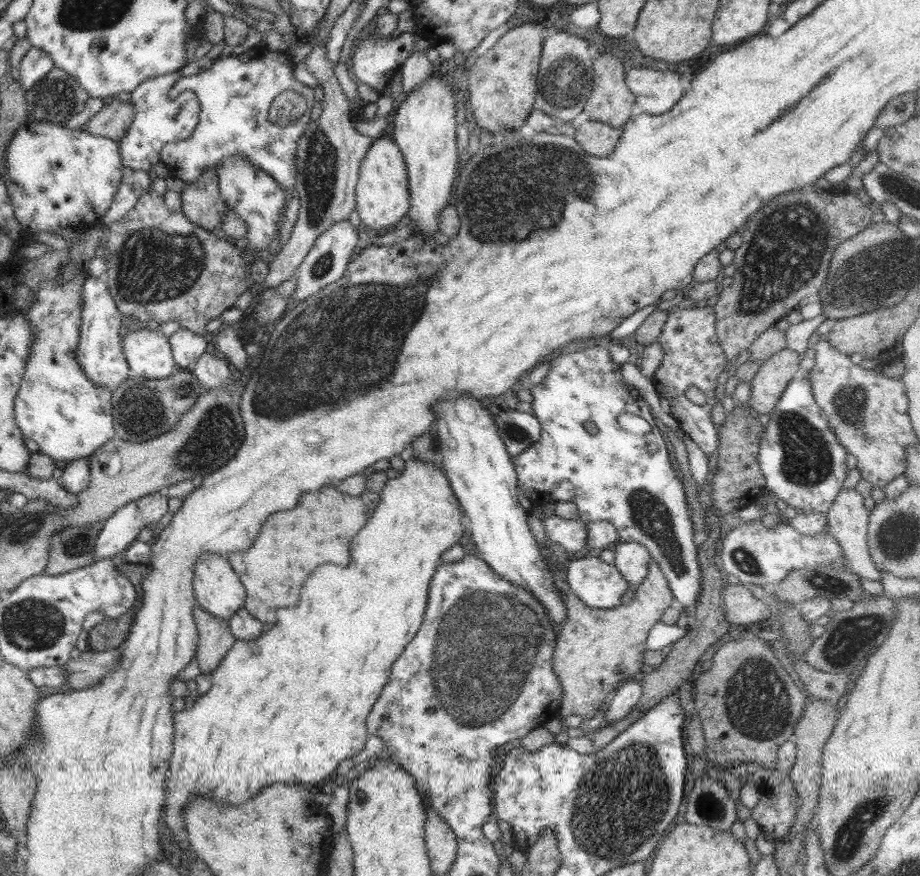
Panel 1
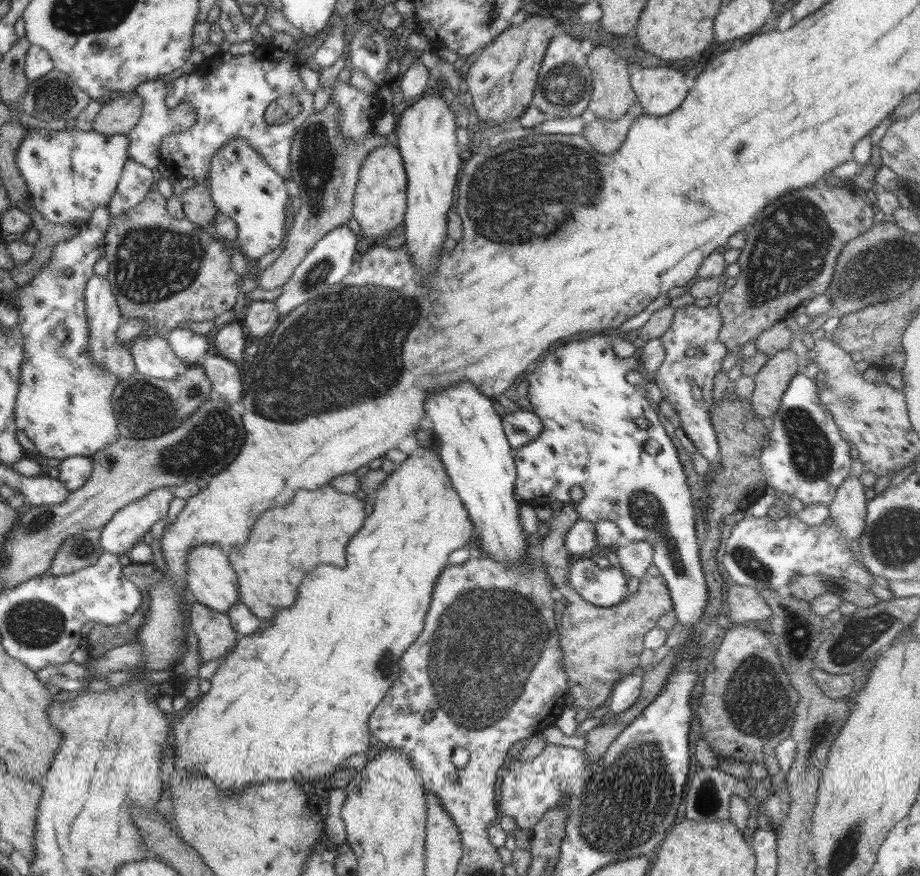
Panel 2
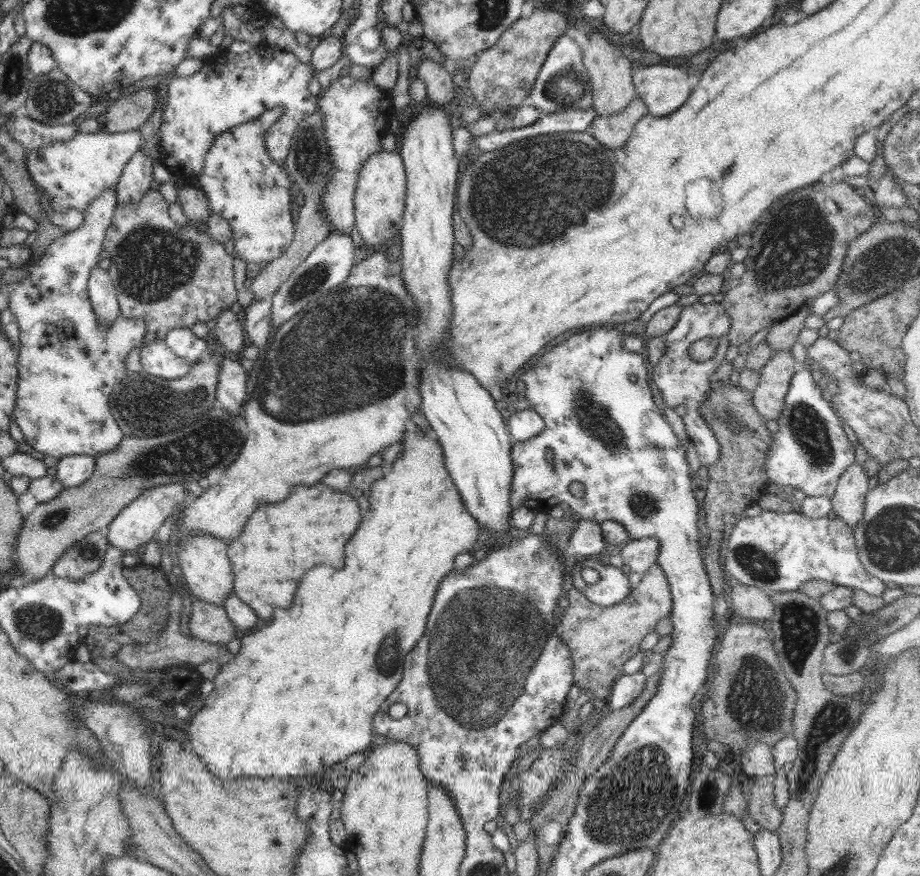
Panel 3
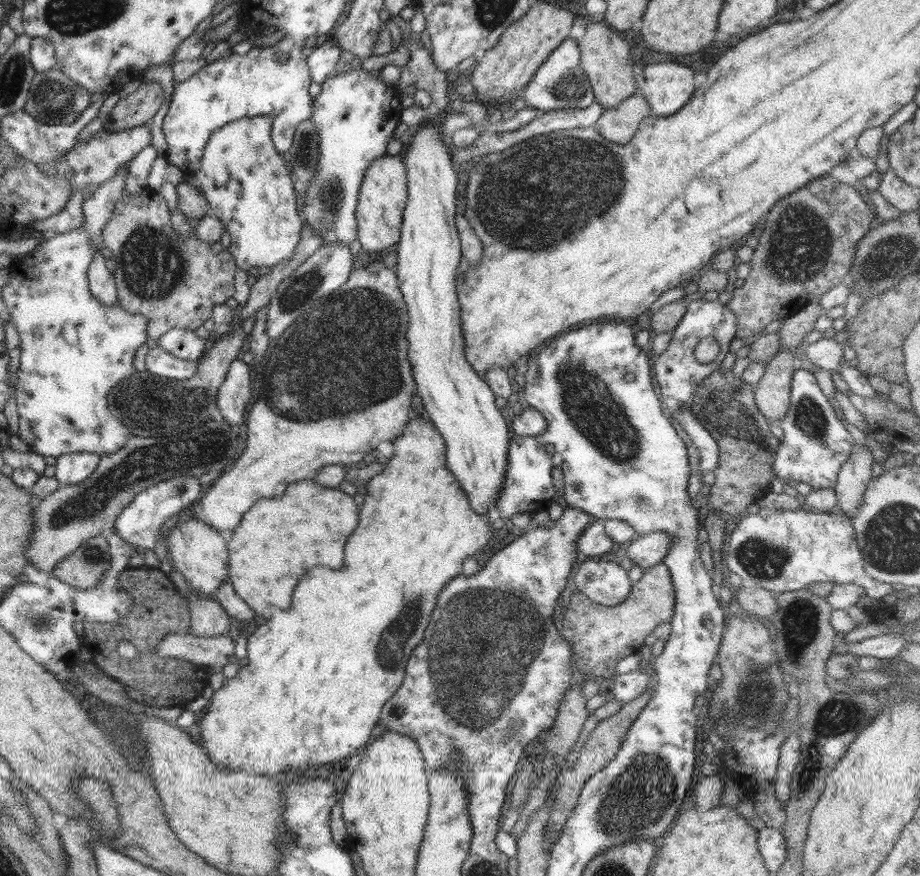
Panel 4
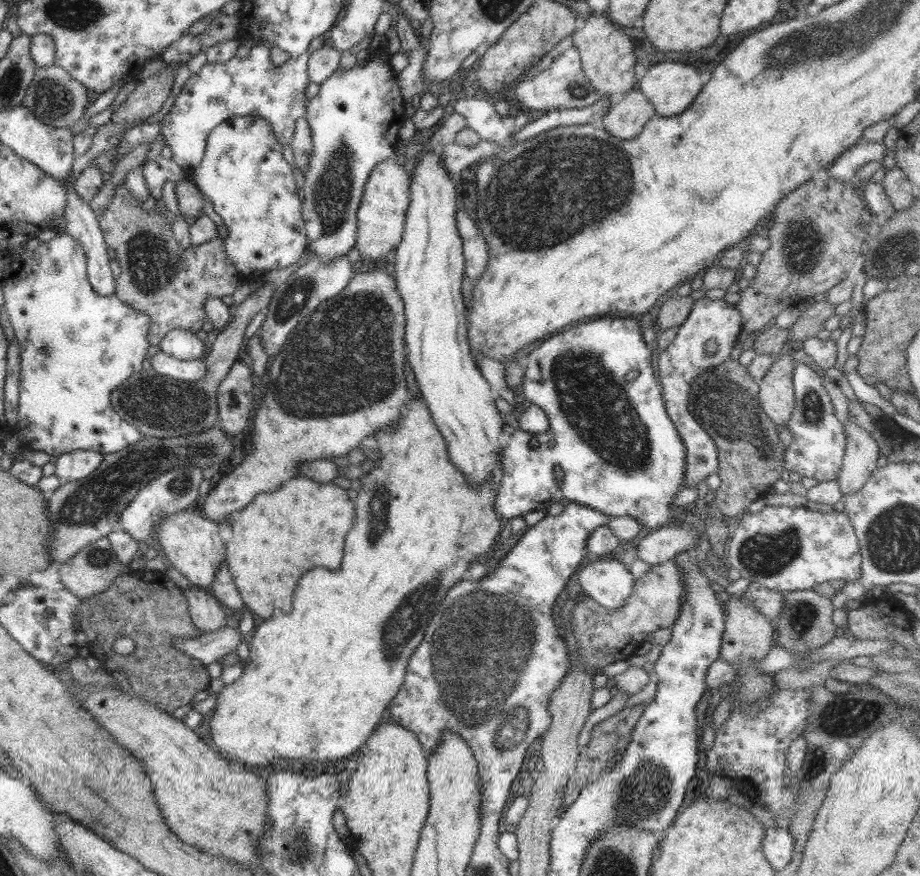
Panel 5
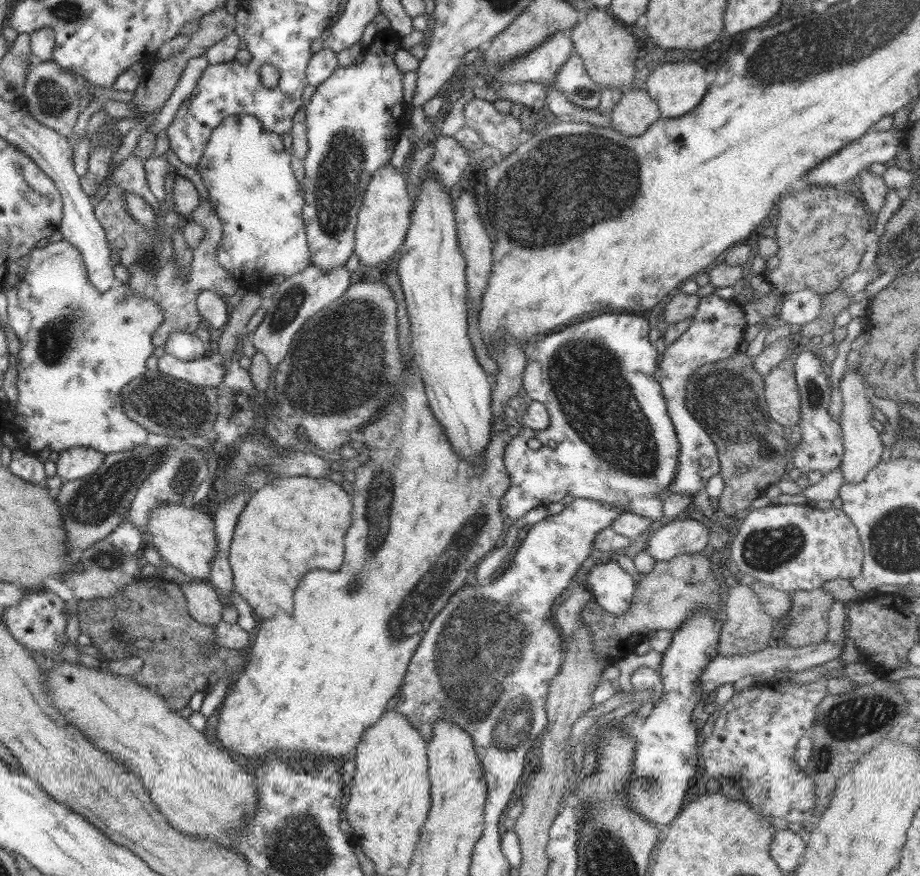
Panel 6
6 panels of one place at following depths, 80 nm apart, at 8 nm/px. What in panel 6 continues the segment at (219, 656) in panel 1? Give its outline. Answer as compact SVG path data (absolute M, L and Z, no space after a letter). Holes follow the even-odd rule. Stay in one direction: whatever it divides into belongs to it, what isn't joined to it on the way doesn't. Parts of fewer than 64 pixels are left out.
M192 580L178 585L187 600L187 611L196 622L212 626L221 621L225 601L208 581Z

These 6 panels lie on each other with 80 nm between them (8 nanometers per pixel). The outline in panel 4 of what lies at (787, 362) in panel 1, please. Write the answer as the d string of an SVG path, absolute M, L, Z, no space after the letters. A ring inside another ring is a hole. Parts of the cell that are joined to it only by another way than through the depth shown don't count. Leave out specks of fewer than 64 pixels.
M791 349L778 350L756 384L755 403L770 422L778 423L790 410L791 382L797 365Z

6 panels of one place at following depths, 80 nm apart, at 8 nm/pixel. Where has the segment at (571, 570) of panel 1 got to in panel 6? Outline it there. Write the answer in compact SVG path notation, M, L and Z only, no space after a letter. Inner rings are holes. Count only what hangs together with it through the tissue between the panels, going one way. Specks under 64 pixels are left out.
M598 562L587 572L586 581L595 601L615 616L623 615L628 610L637 587L634 577L626 573L617 562Z

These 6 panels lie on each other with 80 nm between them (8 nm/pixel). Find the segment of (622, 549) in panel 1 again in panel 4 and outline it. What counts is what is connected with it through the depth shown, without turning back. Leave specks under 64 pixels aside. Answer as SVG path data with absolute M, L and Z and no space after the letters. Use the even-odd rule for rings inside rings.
M667 532L648 533L646 536L634 538L628 549L621 554L640 568L650 568L668 556L672 540L674 539Z

